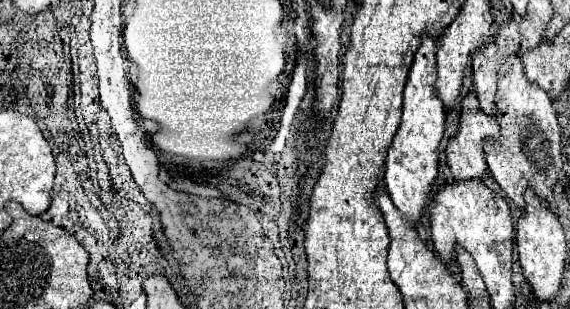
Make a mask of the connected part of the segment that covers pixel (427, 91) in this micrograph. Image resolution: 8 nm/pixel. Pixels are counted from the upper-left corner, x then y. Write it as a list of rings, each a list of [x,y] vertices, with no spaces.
[[[425,35],[421,39],[421,47],[415,53],[413,65],[409,69],[409,79],[405,85],[405,101],[403,101],[403,119],[401,125],[389,145],[387,159],[385,159],[385,185],[393,199],[393,205],[405,215],[407,221],[415,223],[419,221],[423,207],[427,205],[433,181],[437,179],[437,155],[439,155],[439,143],[443,137],[445,127],[445,107],[435,91],[437,81],[437,61],[435,61],[435,49],[437,39],[431,35]]]

